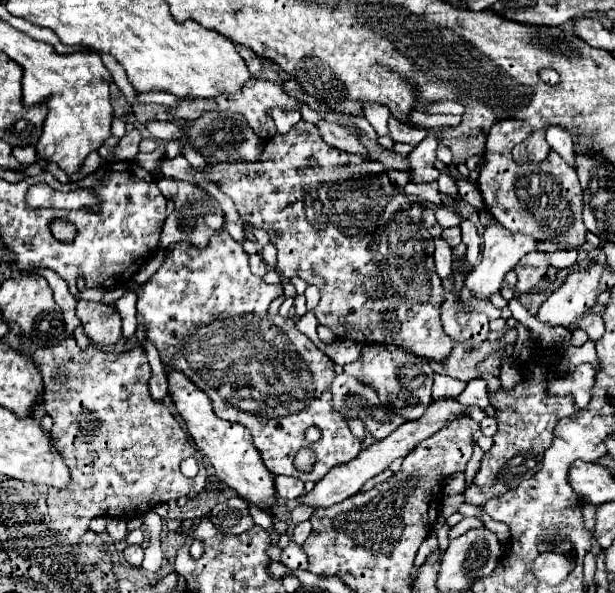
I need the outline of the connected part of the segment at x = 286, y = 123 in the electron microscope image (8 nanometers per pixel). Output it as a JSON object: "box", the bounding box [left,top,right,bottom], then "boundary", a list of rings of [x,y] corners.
{"box":[267,107,301,135],"boundary":[[[271,107],[271,111],[269,111],[267,115],[275,121],[275,125],[277,125],[277,133],[281,133],[281,135],[285,135],[287,131],[291,131],[291,127],[301,119],[299,109],[283,111],[281,107],[277,107],[277,109],[273,109],[273,107]]]}

